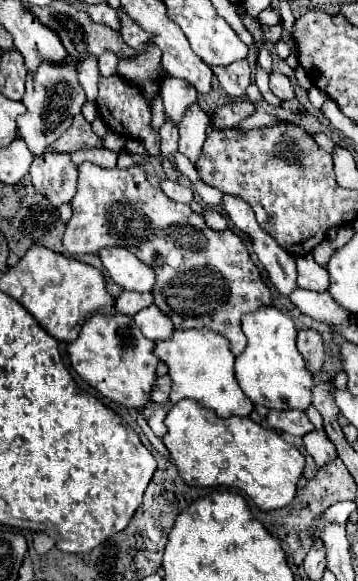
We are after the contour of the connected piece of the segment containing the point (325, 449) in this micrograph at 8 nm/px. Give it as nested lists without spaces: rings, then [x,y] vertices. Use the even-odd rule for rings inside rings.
[[[311,430],[309,434],[305,434],[303,436],[303,446],[313,456],[317,466],[327,464],[337,456],[333,442],[327,438],[327,434],[323,430]]]

